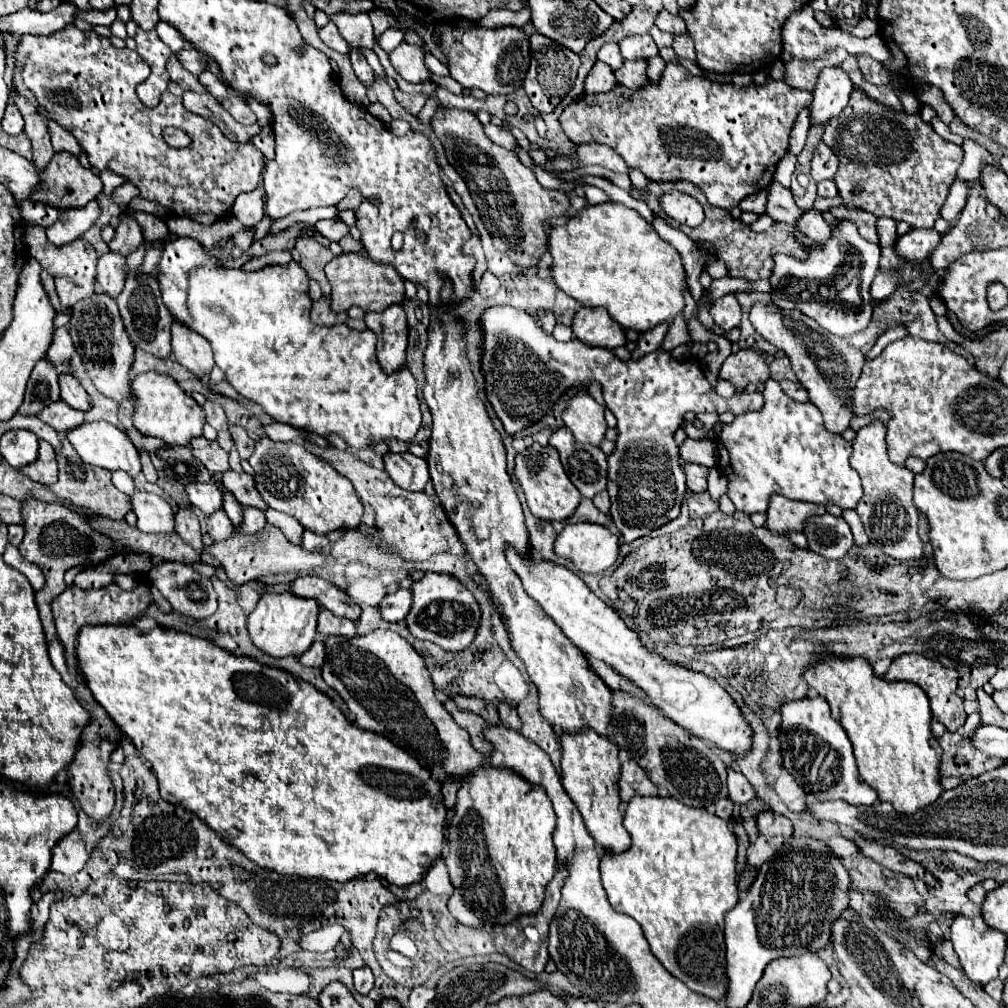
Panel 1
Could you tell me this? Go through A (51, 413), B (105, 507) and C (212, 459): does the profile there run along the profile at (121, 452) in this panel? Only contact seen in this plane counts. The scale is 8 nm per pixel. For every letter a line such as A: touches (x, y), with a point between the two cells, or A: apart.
A: touches (75, 426)
B: touches (80, 456)
C: apart

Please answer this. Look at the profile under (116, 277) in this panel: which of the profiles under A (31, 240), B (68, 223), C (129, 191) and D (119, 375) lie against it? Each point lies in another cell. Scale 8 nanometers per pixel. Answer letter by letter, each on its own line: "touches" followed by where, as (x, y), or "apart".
A: touches (95, 273)
B: apart
C: apart
D: touches (106, 293)

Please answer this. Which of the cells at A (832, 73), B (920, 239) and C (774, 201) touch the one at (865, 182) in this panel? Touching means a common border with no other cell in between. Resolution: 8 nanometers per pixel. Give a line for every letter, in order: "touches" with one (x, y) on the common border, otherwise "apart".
A: touches (841, 109)
B: touches (924, 228)
C: apart

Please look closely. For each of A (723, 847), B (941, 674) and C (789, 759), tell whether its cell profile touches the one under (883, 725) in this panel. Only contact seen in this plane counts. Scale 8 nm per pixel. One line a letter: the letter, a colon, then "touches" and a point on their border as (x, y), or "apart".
A: apart
B: touches (916, 685)
C: touches (850, 743)

